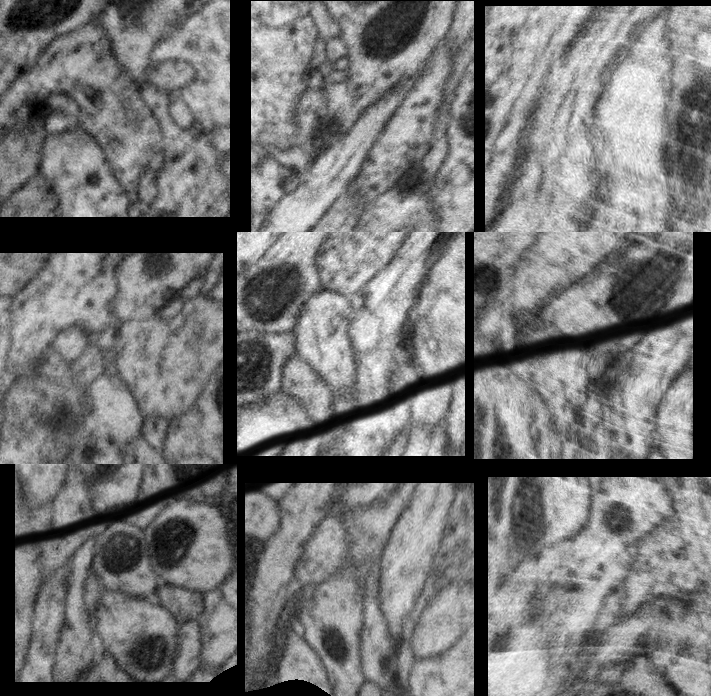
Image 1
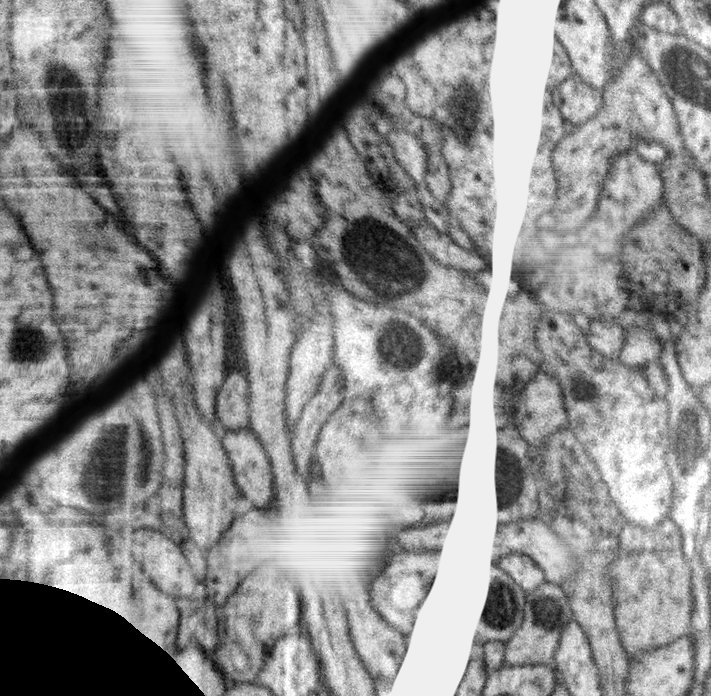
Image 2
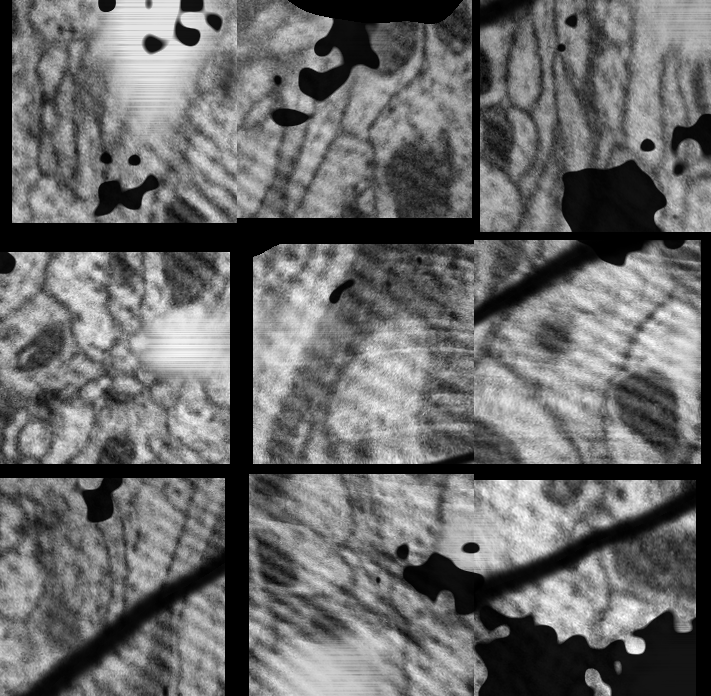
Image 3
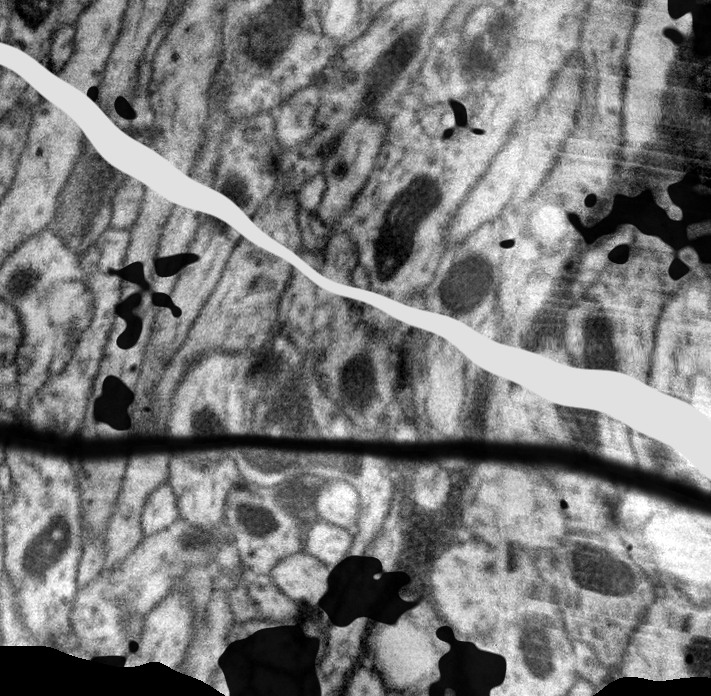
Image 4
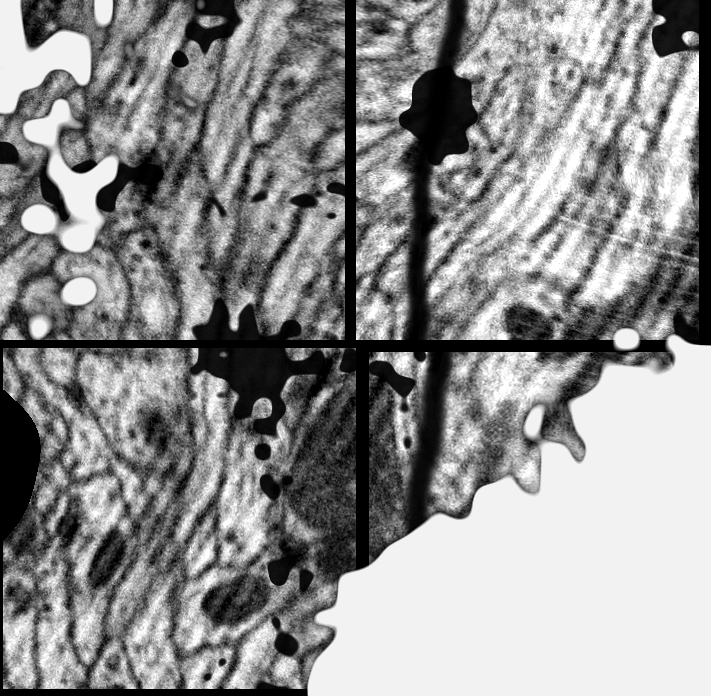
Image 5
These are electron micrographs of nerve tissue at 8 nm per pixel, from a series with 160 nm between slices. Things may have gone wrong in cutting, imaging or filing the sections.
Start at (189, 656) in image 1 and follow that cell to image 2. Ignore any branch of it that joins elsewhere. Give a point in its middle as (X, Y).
(468, 691)

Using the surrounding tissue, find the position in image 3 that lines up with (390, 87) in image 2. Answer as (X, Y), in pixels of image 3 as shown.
(35, 197)

